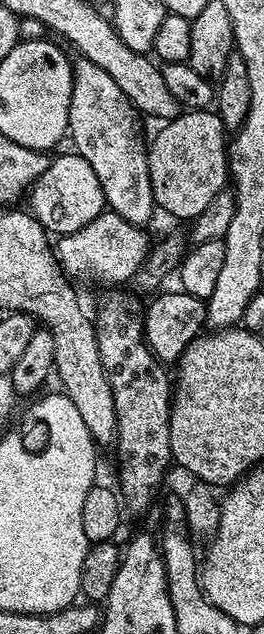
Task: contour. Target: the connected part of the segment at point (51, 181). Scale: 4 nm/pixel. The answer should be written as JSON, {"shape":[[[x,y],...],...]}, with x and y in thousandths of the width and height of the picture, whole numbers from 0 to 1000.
{"shape":[[[261,240],[261,243],[239,243],[223,248],[212,244],[186,265],[155,274],[117,295],[102,309],[106,315],[117,322],[117,325],[110,323],[114,336],[159,353],[167,363],[208,372],[284,369],[322,353],[337,353],[345,347],[360,345],[367,339],[386,338],[402,326],[394,304],[367,276],[330,252],[288,240]]]}

